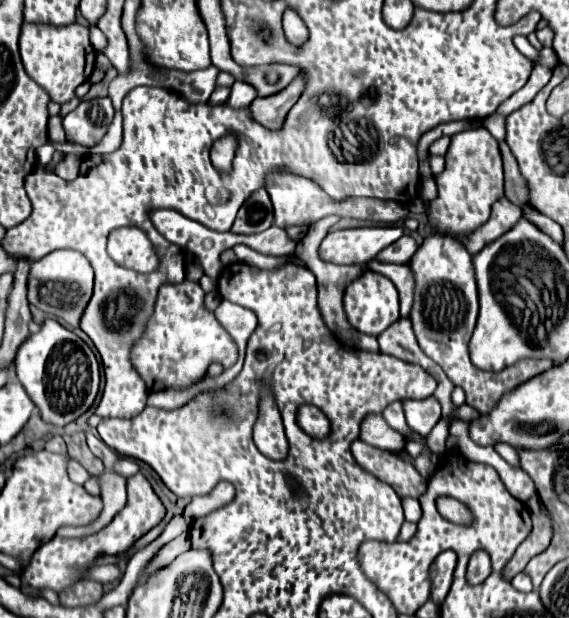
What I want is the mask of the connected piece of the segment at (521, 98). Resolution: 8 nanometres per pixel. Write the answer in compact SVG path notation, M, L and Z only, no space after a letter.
M536 64L534 70L532 70L532 74L530 74L530 80L528 80L518 92L514 92L508 100L504 100L504 102L498 106L496 114L498 114L498 116L508 116L508 114L514 112L516 108L522 108L524 104L532 102L532 98L548 84L550 78L552 78L552 70L546 68L546 66L542 66L542 64Z

